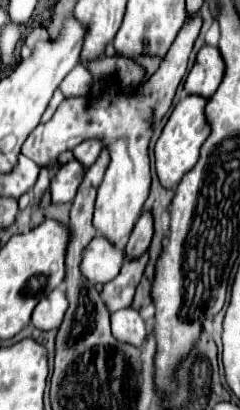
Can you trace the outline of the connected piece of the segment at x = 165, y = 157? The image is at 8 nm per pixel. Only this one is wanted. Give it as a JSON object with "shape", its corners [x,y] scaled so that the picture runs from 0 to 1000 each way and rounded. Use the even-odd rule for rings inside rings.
{"shape":[[[779,232],[771,241],[754,241],[729,256],[663,344],[646,349],[646,412],[688,461],[729,461],[754,432],[779,417],[796,417],[829,388],[829,363],[879,324],[879,310],[854,290],[854,256],[863,256],[863,241],[838,232]]]}

